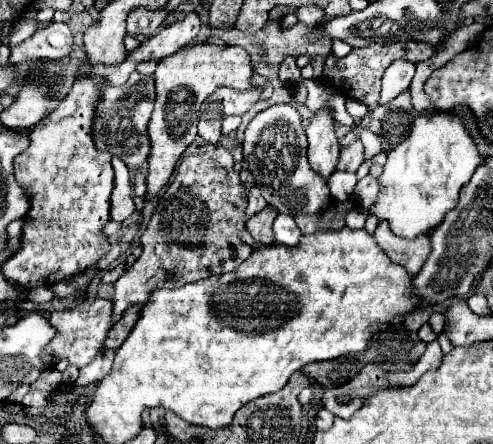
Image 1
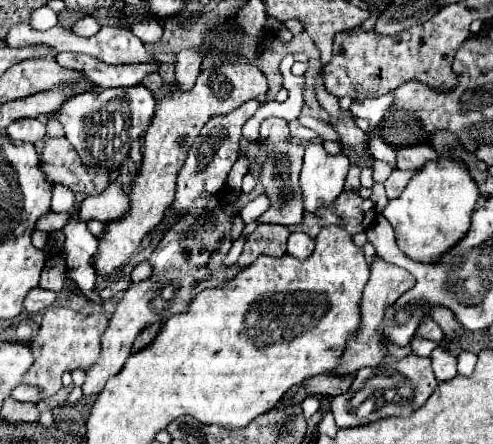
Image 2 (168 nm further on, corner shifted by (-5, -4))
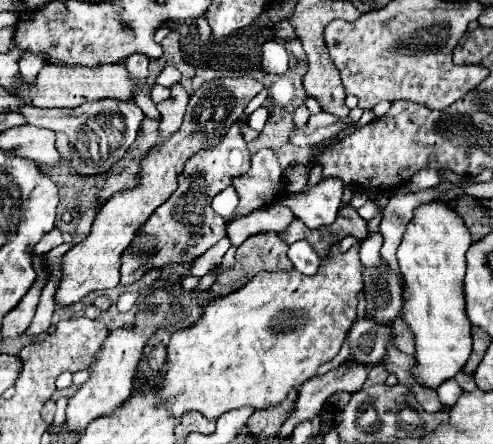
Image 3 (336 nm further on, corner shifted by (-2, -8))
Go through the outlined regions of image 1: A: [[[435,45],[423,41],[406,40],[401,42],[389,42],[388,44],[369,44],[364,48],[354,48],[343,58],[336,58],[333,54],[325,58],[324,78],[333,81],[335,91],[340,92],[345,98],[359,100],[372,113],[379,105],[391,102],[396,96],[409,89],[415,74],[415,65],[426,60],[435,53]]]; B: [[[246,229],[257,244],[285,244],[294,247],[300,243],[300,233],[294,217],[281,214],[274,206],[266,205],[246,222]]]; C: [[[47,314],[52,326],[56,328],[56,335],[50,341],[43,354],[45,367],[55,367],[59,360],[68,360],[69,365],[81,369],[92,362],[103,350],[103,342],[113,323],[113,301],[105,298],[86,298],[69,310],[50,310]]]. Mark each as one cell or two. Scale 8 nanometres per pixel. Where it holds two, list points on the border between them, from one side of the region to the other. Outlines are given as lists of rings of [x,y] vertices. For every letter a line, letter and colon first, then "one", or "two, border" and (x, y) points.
A: two, border (414, 65), (406, 59), (399, 58), (383, 72), (380, 80), (379, 104)
B: two, border (279, 213), (273, 219), (271, 226), (275, 242)
C: one

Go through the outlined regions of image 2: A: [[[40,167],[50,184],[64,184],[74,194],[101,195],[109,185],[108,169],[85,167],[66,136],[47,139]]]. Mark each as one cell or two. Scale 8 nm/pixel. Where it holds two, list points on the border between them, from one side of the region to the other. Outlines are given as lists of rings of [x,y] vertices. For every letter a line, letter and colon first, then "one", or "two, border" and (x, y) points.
A: one

